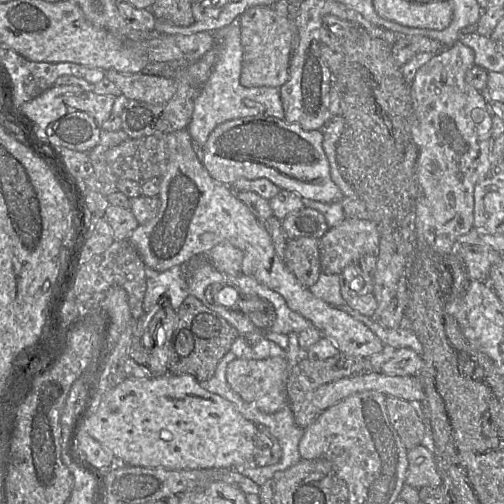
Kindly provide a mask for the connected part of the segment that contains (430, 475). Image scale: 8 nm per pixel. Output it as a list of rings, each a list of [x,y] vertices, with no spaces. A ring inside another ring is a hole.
[[[418,445],[407,452],[408,469],[405,483],[420,489],[442,484],[442,476],[437,468],[435,454],[425,446]]]

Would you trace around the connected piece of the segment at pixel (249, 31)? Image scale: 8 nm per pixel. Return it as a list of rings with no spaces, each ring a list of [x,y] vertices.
[[[254,6],[245,10],[239,20],[243,47],[241,84],[247,88],[280,88],[289,78],[293,38],[291,18],[279,15],[271,6]]]

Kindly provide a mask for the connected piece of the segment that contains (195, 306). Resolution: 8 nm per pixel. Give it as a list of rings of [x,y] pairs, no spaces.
[[[190,294],[182,302],[176,315],[176,325],[169,346],[167,373],[189,374],[198,382],[209,380],[214,375],[221,359],[230,351],[239,333],[218,313]]]

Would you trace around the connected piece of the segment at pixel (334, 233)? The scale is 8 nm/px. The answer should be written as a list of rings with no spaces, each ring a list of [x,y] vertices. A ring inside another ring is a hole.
[[[346,218],[339,225],[329,228],[319,240],[321,272],[328,275],[341,274],[348,265],[357,264],[363,256],[377,255],[378,247],[379,231],[374,221]]]

